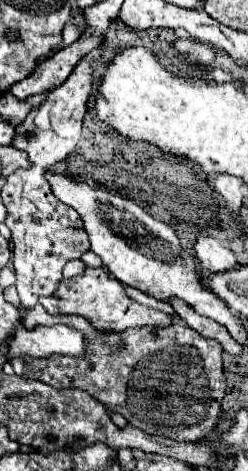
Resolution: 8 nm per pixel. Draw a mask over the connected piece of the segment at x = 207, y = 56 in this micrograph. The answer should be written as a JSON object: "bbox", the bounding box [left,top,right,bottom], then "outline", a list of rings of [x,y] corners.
{"bbox":[172,39,215,64],"outline":[[[175,39],[172,43],[175,54],[183,54],[189,62],[201,62],[209,64],[215,58],[215,52],[209,48],[209,44],[193,41],[190,39]]]}

